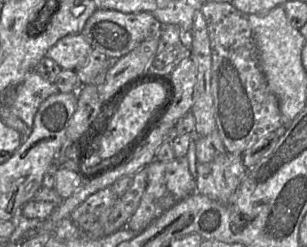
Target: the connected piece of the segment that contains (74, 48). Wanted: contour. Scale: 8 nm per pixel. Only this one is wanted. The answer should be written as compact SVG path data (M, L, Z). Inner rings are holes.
M79 33L60 39L49 49L46 56L55 61L62 70L77 71L86 64L91 52L92 46Z

